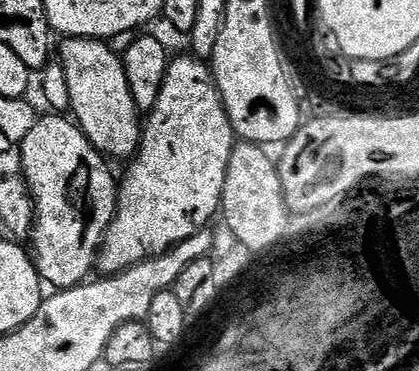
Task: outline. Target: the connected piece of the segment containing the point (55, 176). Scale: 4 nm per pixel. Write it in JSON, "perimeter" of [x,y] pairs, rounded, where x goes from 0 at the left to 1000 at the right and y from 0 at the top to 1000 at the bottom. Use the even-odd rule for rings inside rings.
{"perimeter":[[[150,310],[115,313],[117,315],[95,313],[91,323],[86,323],[79,353],[69,353],[69,364],[60,364],[60,375],[43,394],[43,402],[45,434],[55,442],[50,474],[74,509],[74,539],[84,544],[84,601],[79,609],[79,642],[84,639],[84,682],[79,671],[79,693],[84,720],[93,728],[95,749],[100,749],[115,771],[122,765],[124,771],[119,776],[124,782],[138,784],[146,779],[172,779],[179,768],[200,765],[200,760],[220,744],[222,728],[232,714],[236,674],[246,666],[246,642],[253,639],[255,615],[270,601],[274,569],[284,558],[284,512],[279,507],[279,477],[265,469],[265,456],[255,447],[255,442],[260,442],[258,426],[239,412],[234,402],[220,396],[212,385],[212,375],[198,358],[196,348],[189,345],[186,334],[181,334],[177,323],[162,321]]]}

